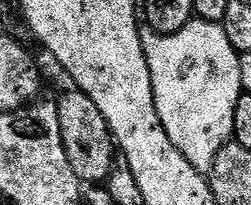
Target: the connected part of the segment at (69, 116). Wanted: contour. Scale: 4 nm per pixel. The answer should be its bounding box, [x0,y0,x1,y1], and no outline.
[50,73,114,183]

